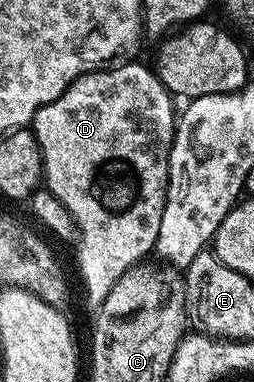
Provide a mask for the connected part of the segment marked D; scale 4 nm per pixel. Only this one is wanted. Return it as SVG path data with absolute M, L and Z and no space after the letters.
M134 63L118 64L113 67L103 67L97 73L85 73L84 76L77 77L55 101L40 107L32 122L32 132L42 152L42 175L45 188L65 207L71 221L74 222L75 230L77 230L76 242L78 241L78 250L74 253L75 259L78 260L78 277L82 280L83 287L86 288L87 299L94 307L101 305L108 293L112 291L113 285L126 272L135 268L141 257L151 256L154 253L156 235L160 235L160 215L164 211L166 202L166 188L170 178L170 148L174 142L176 124L176 109L174 113L174 105L170 102L172 94L169 89L164 87L157 72L151 66L149 69L146 65L130 65Z

